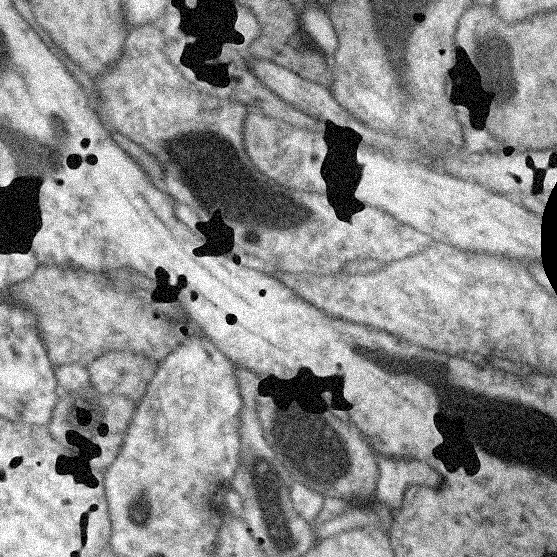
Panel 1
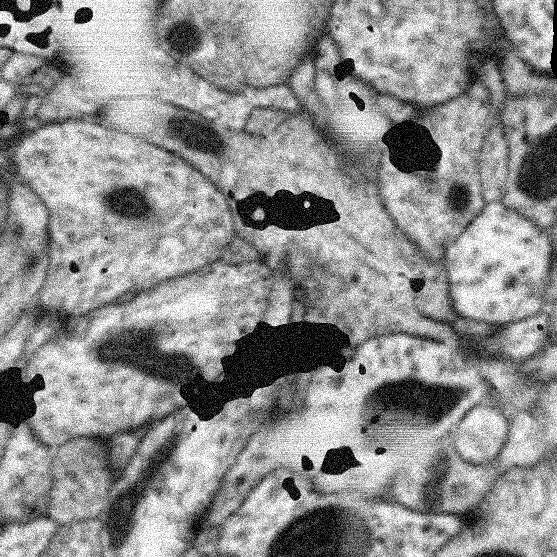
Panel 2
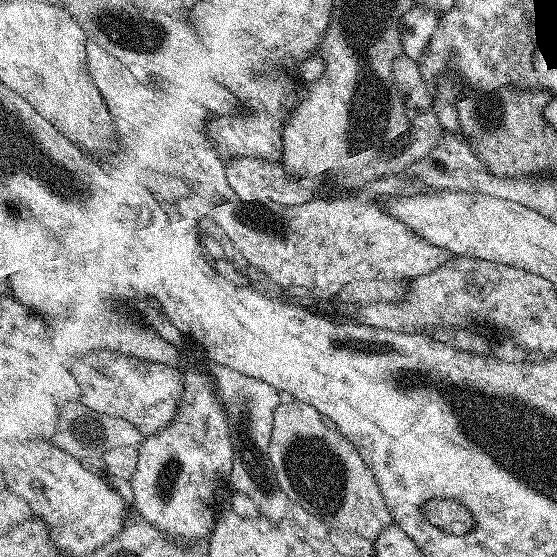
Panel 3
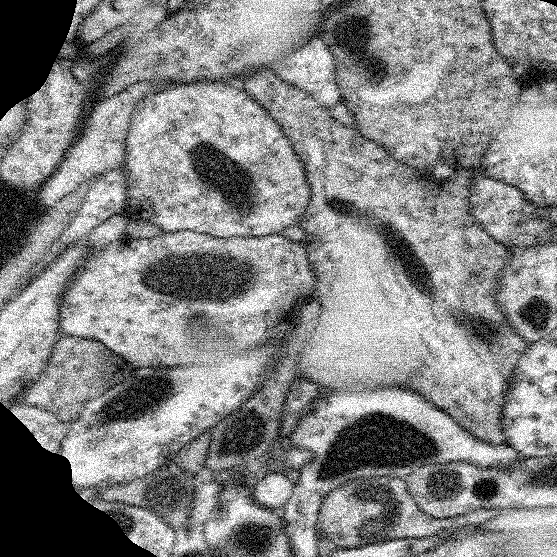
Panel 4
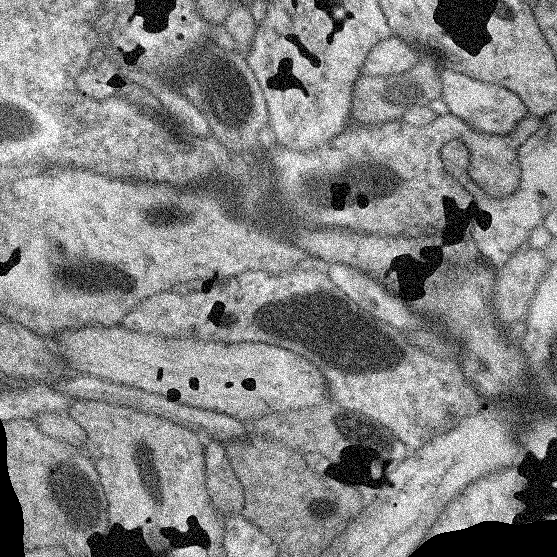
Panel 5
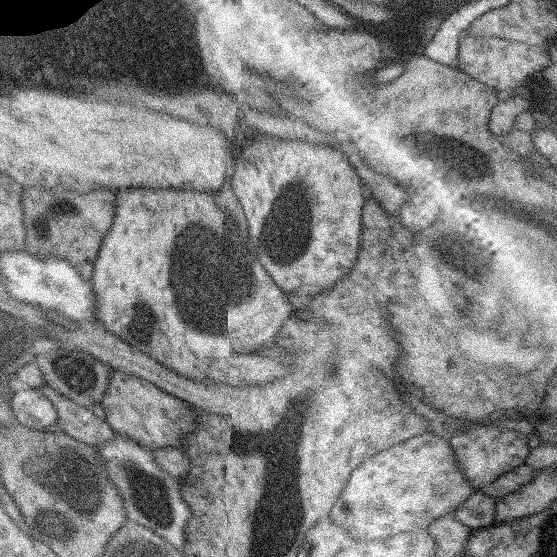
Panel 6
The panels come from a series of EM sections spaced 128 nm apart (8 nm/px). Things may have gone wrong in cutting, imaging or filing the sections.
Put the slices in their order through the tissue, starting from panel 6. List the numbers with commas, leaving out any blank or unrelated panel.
6, 4, 2, 3, 1, 5

